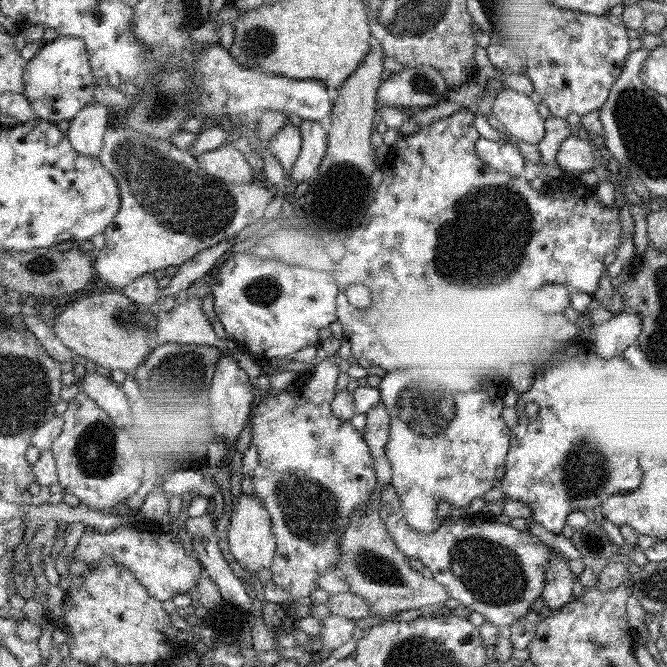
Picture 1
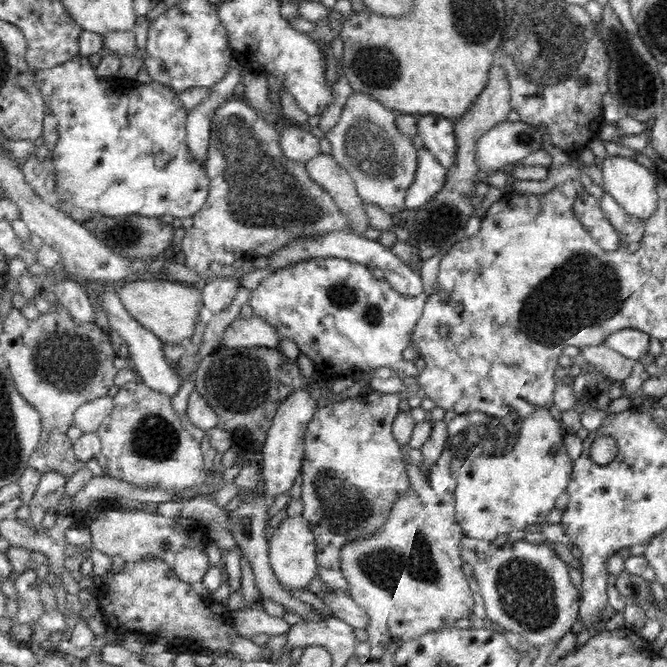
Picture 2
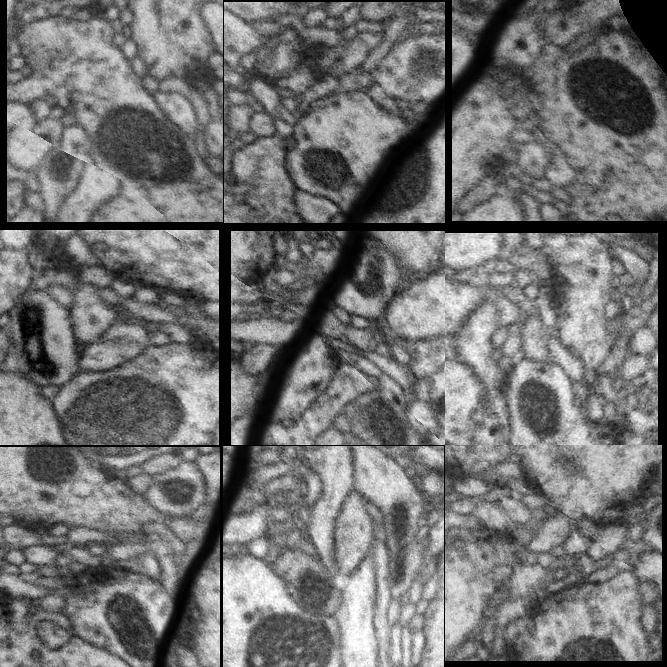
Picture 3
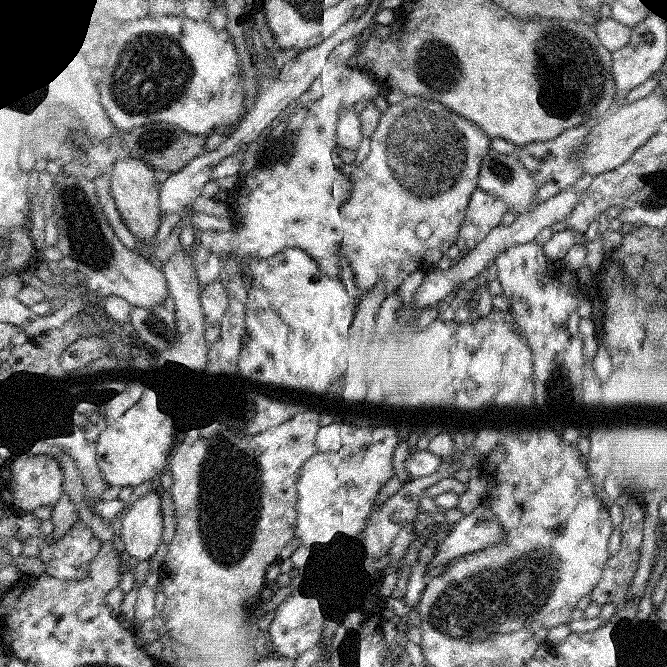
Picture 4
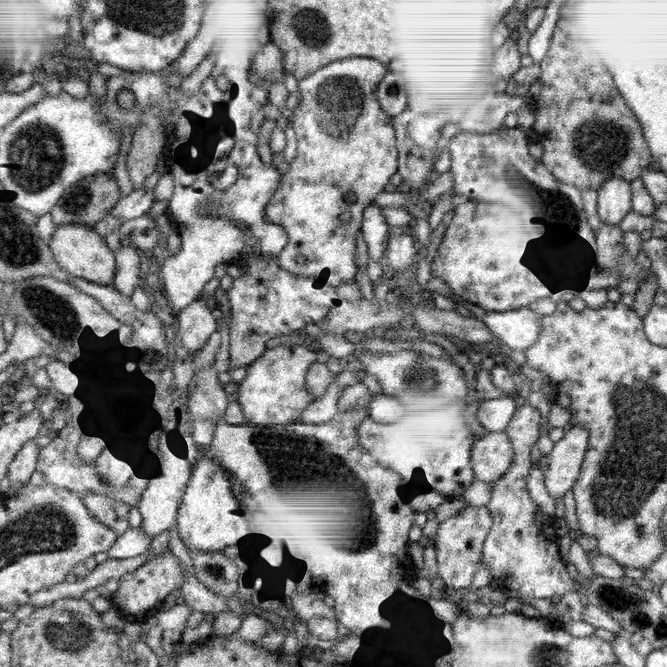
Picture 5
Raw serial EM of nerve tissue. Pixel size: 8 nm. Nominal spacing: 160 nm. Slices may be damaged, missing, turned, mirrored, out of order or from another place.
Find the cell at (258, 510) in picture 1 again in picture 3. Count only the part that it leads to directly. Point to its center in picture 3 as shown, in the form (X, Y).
(470, 241)

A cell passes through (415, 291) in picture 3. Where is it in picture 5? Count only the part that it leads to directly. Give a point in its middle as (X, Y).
(211, 519)

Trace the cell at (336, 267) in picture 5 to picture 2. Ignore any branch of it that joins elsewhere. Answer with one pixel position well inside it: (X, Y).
(366, 142)

